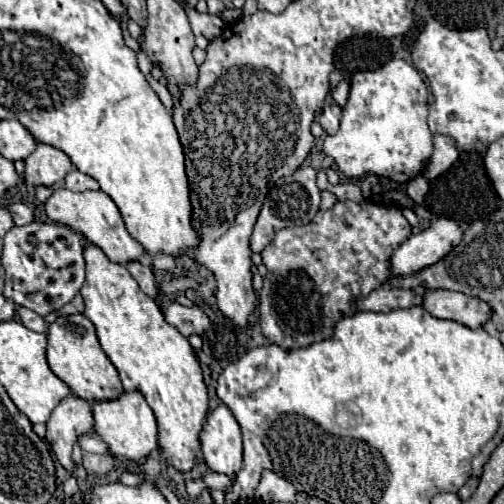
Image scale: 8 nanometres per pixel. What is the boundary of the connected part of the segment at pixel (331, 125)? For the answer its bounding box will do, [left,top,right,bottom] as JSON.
[319,104,341,134]

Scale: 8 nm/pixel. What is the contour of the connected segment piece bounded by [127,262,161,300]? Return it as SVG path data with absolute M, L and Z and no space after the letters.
M129 262L127 264L127 270L131 272L131 276L137 280L139 288L149 296L149 298L157 298L161 294L157 282L155 282L155 276L153 276L153 270L149 264L145 262Z

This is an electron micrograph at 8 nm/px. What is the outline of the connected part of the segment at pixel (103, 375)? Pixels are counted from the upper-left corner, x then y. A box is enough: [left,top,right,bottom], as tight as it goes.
[47,314,123,400]

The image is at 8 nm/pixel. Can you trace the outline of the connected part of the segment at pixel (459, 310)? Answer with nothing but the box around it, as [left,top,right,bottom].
[421,290,491,328]

